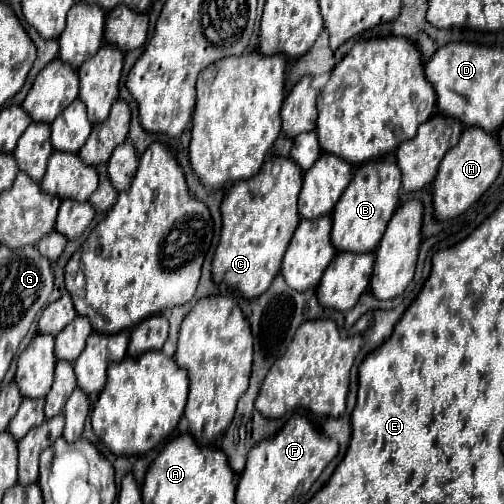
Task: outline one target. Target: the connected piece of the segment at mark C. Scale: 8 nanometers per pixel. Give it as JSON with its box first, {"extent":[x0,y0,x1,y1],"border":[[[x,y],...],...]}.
{"extent":[213,158,303,298],"border":[[[269,158],[253,178],[235,182],[221,202],[223,230],[213,258],[215,282],[237,288],[245,298],[257,298],[267,290],[281,270],[283,254],[301,220],[297,212],[301,184],[303,170],[291,158]]]}

